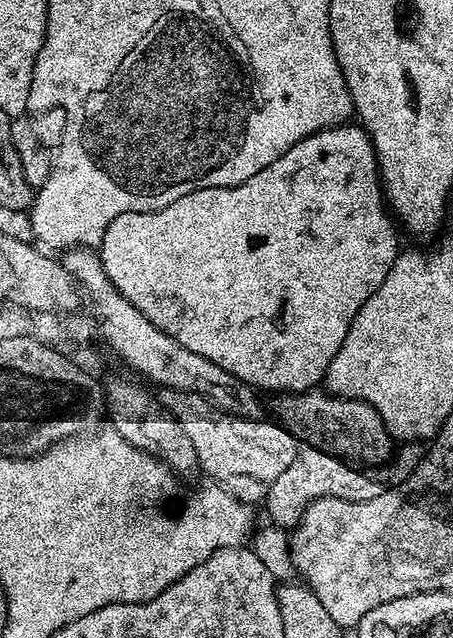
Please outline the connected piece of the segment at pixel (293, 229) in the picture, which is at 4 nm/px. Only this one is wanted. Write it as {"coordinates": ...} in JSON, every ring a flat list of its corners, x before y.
{"coordinates":[[351,125,328,126,325,130,310,134,308,138,289,148,289,152,273,160,269,168,261,168,257,176,249,176,249,180,245,180,240,186,201,188,197,192,189,192,189,196,181,196,181,200,173,200,173,204,160,210,150,210,144,214,129,212,117,216,103,233,103,240,97,247,99,262,107,279,157,329,189,348,189,352,197,352,197,356,213,360,213,364,217,364,248,387,260,386,263,390,279,390,275,392,302,392,318,387,327,377,327,369,333,363,333,356,337,356,341,344,345,344,345,336,357,312,365,304,365,300,369,300,369,296,373,296,373,292,381,288,381,280,385,280,389,268,393,268,395,258,401,252,399,234,387,215,389,210,385,205,385,190,379,177,375,146,362,125]]}

